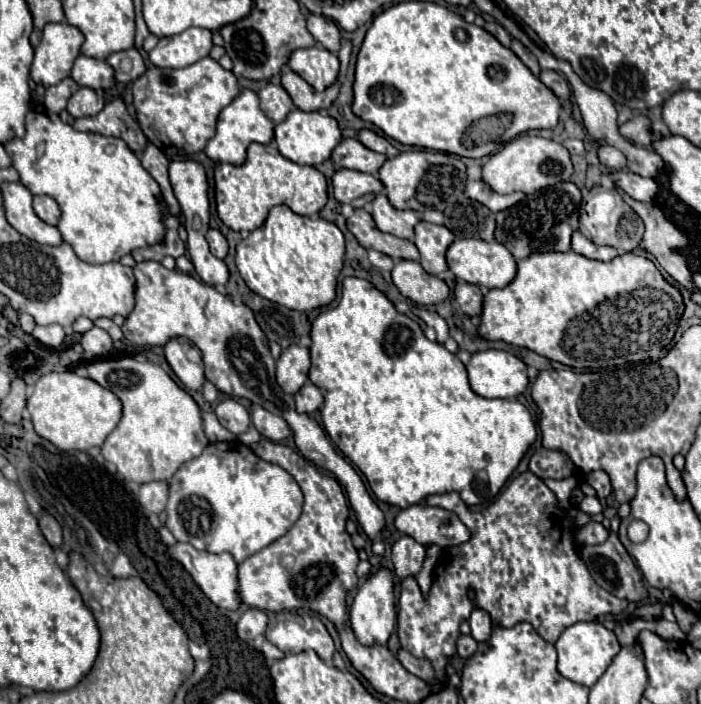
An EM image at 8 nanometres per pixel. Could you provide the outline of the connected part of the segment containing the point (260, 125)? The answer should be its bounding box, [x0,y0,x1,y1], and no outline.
[205,89,275,165]

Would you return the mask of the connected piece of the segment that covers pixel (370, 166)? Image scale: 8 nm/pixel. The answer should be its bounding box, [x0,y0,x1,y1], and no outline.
[331,139,387,175]

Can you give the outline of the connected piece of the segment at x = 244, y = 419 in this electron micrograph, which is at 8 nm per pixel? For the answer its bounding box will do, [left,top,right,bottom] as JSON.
[215,397,251,435]

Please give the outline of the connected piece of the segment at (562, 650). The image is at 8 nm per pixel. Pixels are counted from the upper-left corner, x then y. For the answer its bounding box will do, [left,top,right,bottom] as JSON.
[555,621,621,687]

